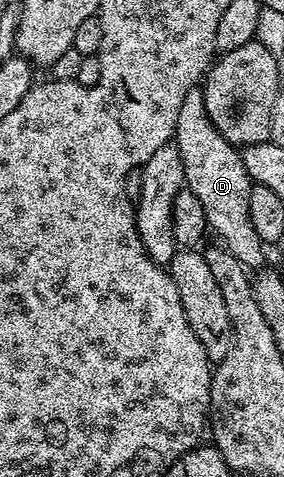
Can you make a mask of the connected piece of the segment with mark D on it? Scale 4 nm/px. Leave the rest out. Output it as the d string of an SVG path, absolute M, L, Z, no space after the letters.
M194 87L185 93L177 112L173 141L184 165L185 187L194 192L200 204L204 205L207 227L216 232L223 247L243 266L250 270L259 269L265 263L266 244L256 235L248 211L254 183L244 167L241 151L224 140L212 124L201 87Z

